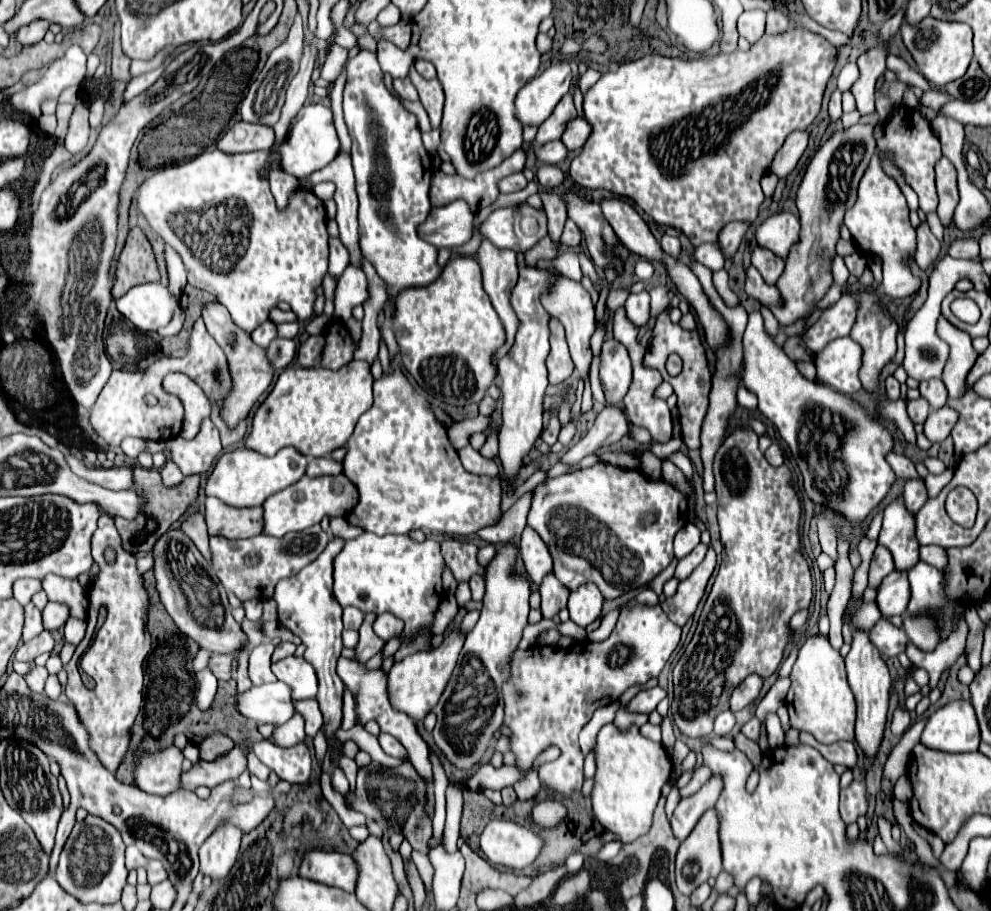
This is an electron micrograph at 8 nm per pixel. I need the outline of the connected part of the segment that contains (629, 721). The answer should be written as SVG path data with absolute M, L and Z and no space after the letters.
M621 702L621 708L616 711L616 717L614 717L614 725L620 727L620 729L626 729L630 725L638 725L641 727L644 723L648 722L648 715L643 713L634 713L627 710L627 705Z

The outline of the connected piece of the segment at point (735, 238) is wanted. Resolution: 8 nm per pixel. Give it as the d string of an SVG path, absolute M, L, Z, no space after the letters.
M728 223L726 227L722 227L720 235L718 235L718 243L720 243L720 251L724 253L724 259L732 259L740 241L744 239L748 229L748 223Z

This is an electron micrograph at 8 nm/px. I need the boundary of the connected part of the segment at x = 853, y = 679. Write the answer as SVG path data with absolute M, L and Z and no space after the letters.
M852 631L854 641L852 649L846 655L846 673L848 685L856 697L856 745L866 757L876 757L886 725L888 713L888 695L890 695L890 673L886 663L880 659L878 649L868 639L868 631Z

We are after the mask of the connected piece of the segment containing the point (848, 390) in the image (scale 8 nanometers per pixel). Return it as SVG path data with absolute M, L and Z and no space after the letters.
M850 337L832 339L822 351L816 353L816 377L822 385L828 385L840 393L852 395L862 389L858 379L862 347Z

